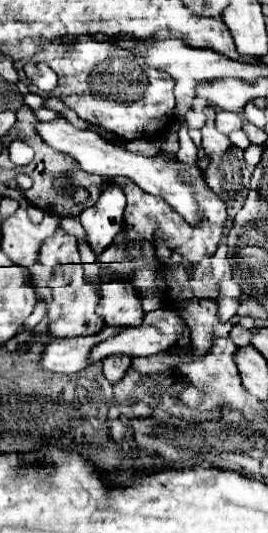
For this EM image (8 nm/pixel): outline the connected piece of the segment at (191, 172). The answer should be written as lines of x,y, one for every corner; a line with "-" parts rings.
59,115
57,119
53,121
37,121
35,123
35,131
41,135
41,139
61,151
61,153
67,153
71,155
73,159
77,159
77,163
81,165
83,171
87,173
97,173
105,179
111,179
111,177
117,177
117,175
125,175
129,177
133,183
137,183
145,193
149,195
157,195
157,197
163,197
177,213
181,213
185,217
187,223
191,225
197,225
199,223
199,207
197,207
197,201
193,197
193,189
191,189
191,181
193,179
199,179
201,177
201,169
197,165
185,165
181,161
175,161
175,159
167,159
167,157
143,157
143,155
137,155
137,153
131,153
131,151
125,151
123,147
99,137
97,133
85,129
77,129
73,127
63,115

